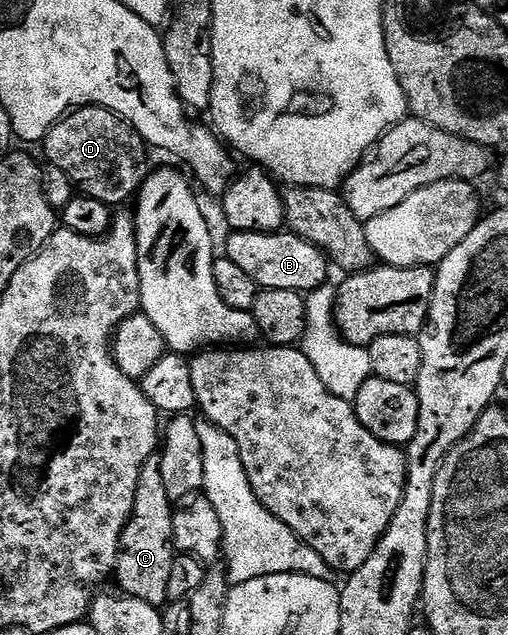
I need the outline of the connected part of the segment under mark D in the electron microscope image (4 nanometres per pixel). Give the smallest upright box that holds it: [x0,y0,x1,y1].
[43,106,147,208]

